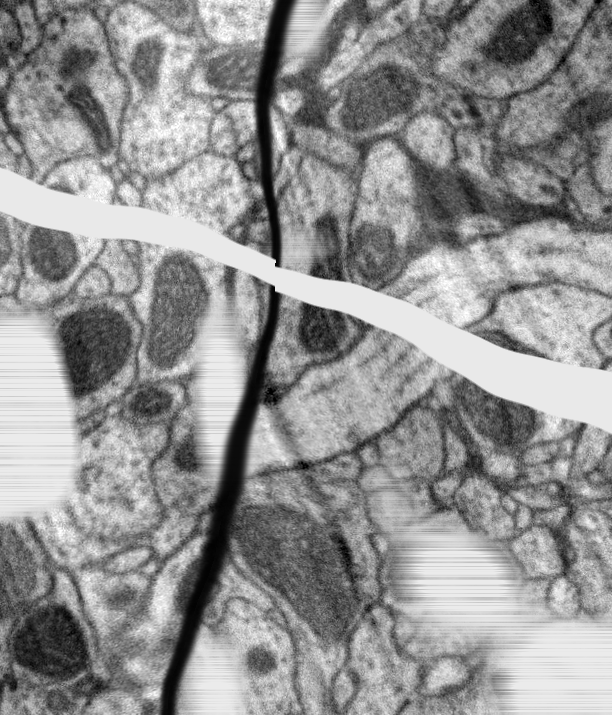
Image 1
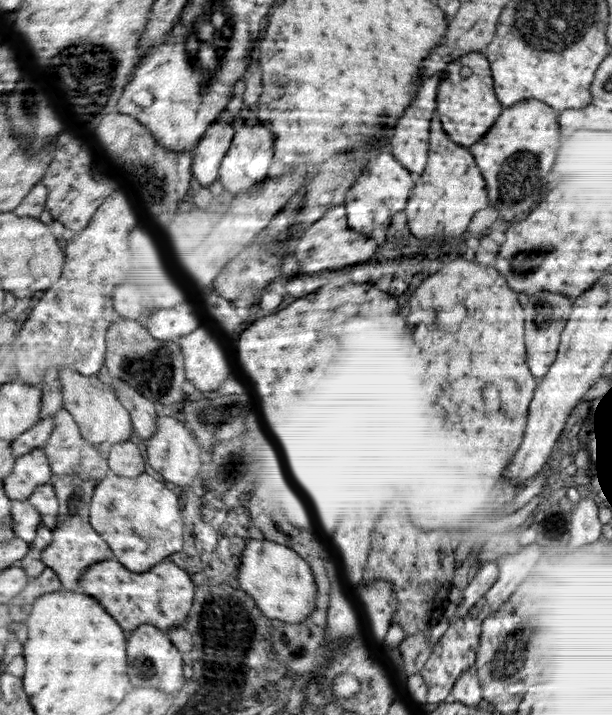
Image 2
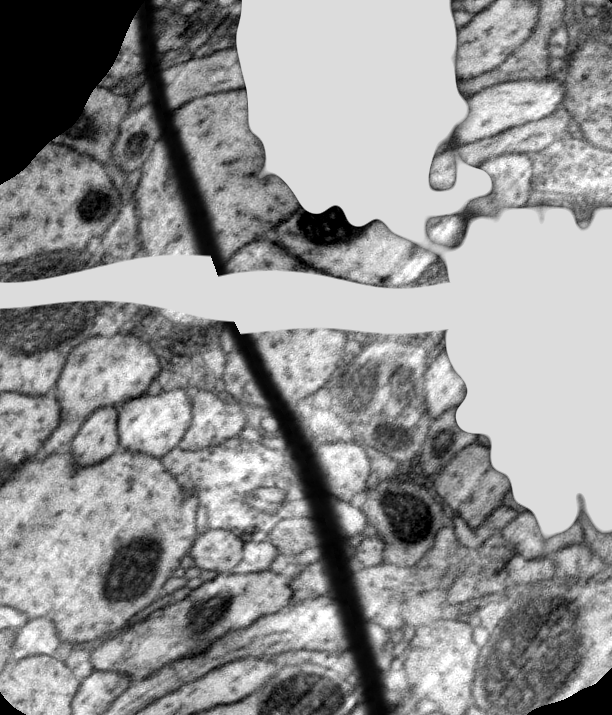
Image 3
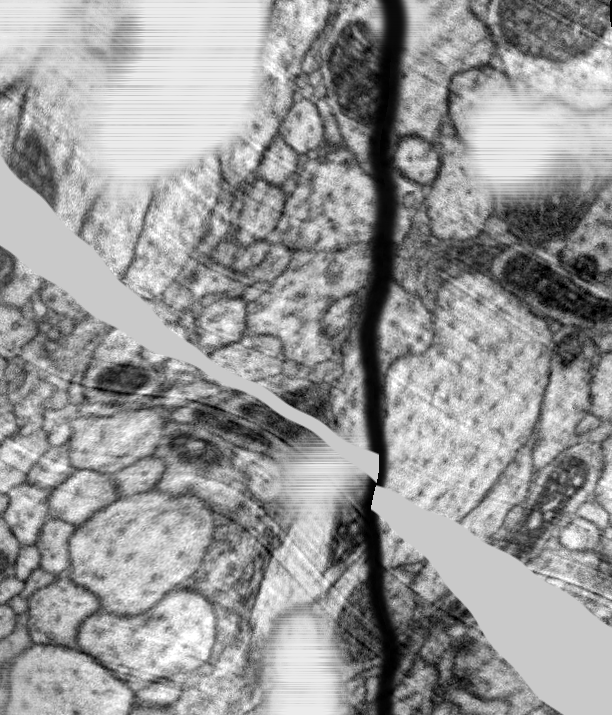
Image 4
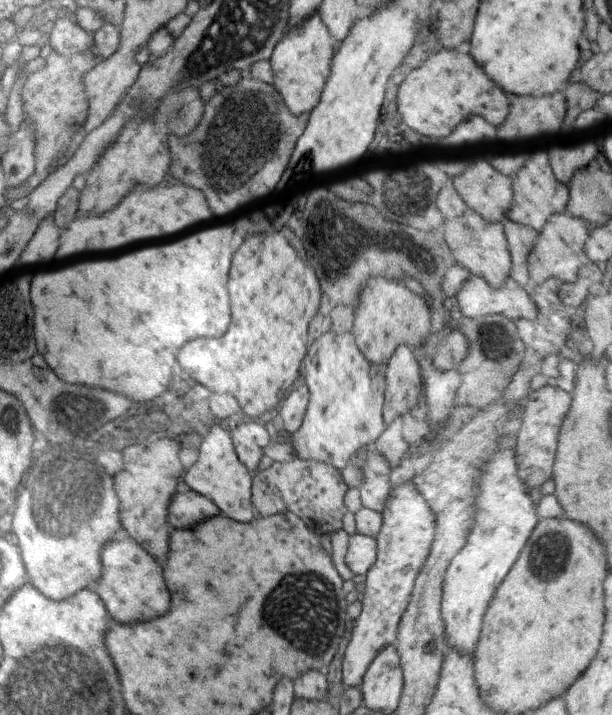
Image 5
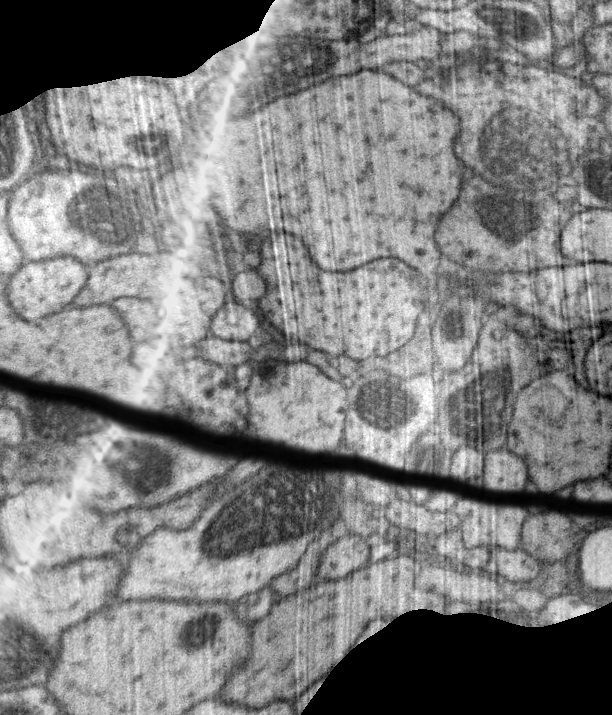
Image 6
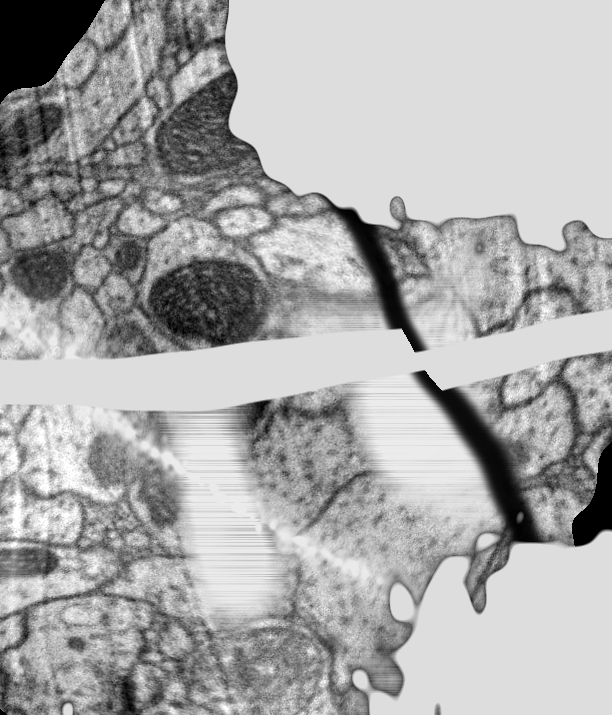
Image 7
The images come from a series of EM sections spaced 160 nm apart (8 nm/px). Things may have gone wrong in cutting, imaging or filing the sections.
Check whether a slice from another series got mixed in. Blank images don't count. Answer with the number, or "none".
1

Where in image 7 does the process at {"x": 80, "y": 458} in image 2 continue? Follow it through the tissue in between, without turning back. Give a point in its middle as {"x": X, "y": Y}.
{"x": 82, "y": 323}

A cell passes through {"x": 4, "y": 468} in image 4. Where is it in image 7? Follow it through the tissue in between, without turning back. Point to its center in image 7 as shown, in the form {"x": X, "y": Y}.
{"x": 44, "y": 221}

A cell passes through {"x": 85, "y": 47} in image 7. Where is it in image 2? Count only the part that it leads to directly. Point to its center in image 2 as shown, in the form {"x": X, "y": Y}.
{"x": 25, "y": 260}

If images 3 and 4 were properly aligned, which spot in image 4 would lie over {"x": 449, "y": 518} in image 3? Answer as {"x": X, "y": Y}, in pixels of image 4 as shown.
{"x": 91, "y": 408}

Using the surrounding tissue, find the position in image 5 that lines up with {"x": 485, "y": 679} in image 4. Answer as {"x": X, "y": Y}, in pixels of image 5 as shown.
{"x": 57, "y": 95}

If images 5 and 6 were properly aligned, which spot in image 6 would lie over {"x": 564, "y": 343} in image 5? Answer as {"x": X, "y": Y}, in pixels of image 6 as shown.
{"x": 398, "y": 553}

